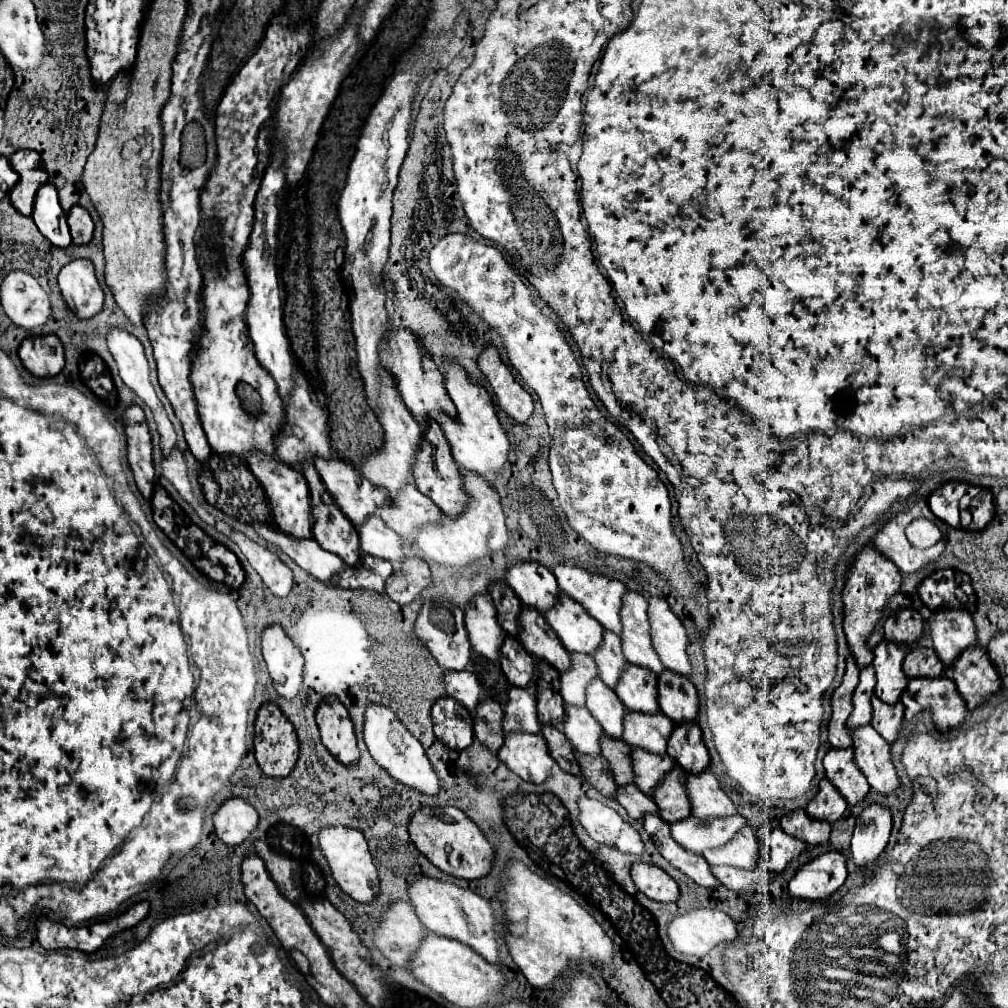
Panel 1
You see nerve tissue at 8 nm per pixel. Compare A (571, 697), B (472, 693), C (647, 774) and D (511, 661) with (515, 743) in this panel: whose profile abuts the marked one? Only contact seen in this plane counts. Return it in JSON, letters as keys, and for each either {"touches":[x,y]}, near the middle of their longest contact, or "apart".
{"A":"apart","B":"apart","C":"apart","D":"apart"}

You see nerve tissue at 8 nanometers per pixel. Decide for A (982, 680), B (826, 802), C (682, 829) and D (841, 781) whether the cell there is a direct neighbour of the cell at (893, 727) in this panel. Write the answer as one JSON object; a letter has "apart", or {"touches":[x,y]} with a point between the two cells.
{"A":"apart","B":"apart","C":"apart","D":"apart"}

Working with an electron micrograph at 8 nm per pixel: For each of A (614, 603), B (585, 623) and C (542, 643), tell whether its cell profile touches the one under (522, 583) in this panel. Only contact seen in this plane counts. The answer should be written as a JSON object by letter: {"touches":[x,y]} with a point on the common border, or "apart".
{"A":{"touches":[556,580]},"B":{"touches":[555,604]},"C":{"touches":[534,608]}}

